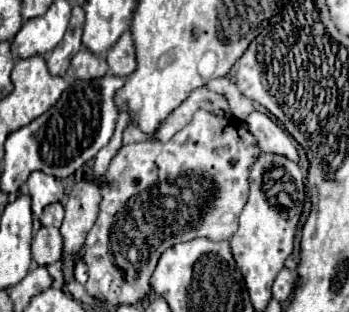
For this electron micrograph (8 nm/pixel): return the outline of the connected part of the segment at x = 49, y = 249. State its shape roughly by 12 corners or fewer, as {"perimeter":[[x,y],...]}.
{"perimeter":[[57,228],[33,236],[31,254],[39,266],[61,260],[63,238]]}

